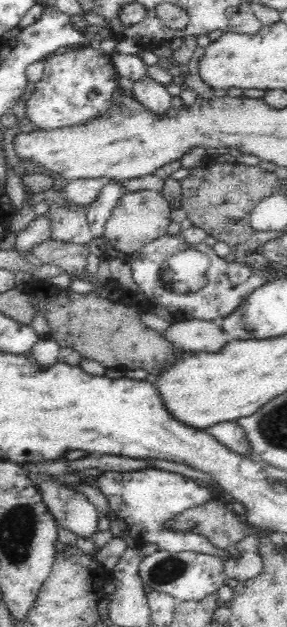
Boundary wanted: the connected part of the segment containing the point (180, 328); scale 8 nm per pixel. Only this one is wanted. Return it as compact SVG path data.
M175 319L162 335L182 355L199 351L220 351L229 340L217 321Z

